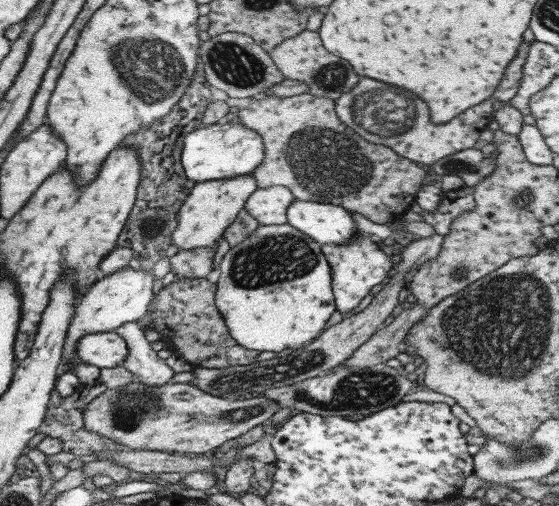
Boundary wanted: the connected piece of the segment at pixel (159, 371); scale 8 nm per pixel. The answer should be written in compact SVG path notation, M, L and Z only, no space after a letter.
M122 322L113 331L124 340L127 349L122 366L149 386L164 385L171 381L173 371L165 364L165 360L156 356L144 338L143 329L136 322Z

